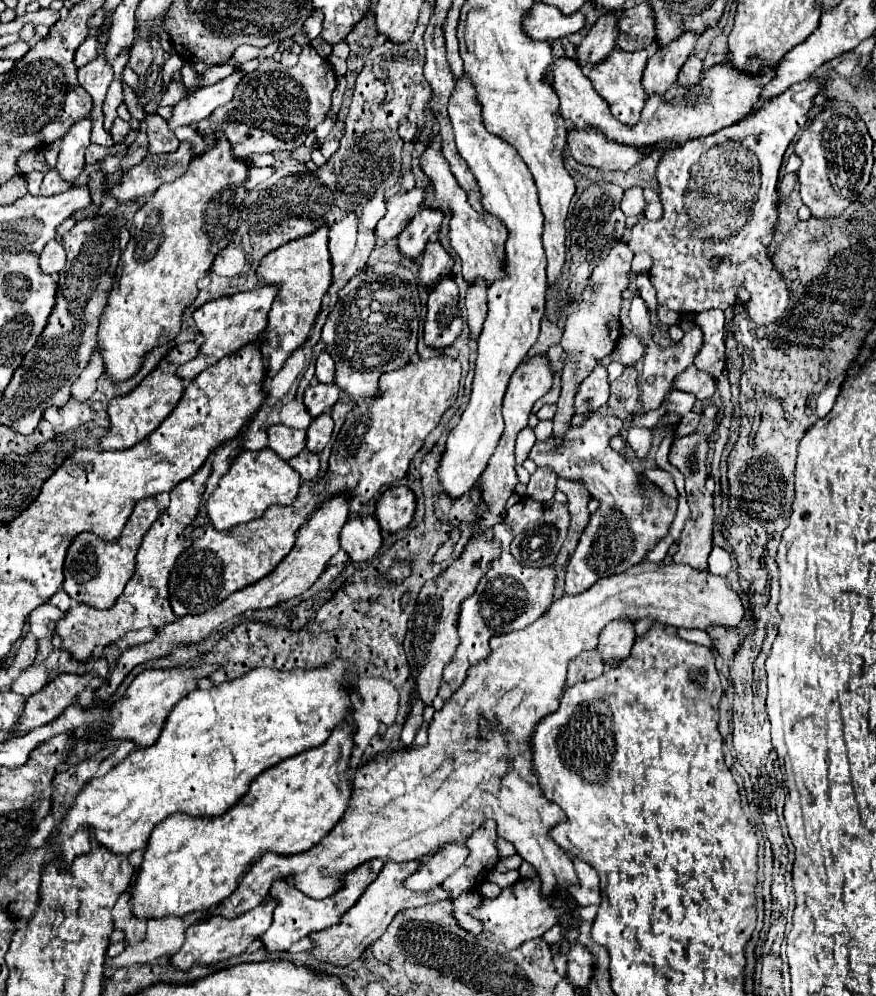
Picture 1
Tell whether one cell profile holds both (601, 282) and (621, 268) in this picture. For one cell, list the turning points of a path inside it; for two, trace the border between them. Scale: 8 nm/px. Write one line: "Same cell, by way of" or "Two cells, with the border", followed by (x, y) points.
Same cell, by way of (609, 273)

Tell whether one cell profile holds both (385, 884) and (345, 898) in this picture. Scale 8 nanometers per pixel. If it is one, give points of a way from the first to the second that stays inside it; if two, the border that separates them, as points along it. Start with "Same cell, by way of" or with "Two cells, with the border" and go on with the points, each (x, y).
Two cells, with the border (308, 936), (310, 933), (323, 931), (334, 925), (339, 925), (341, 918), (356, 905), (364, 891), (376, 880), (385, 862)

